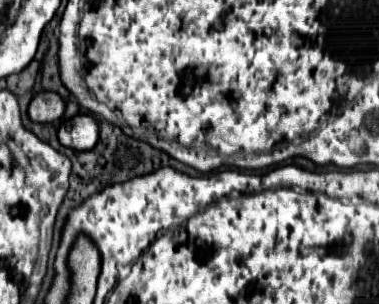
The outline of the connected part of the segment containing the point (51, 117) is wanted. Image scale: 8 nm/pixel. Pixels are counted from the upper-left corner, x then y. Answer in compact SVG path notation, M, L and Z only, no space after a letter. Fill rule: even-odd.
M53 91L37 93L29 105L29 117L31 121L37 123L53 123L61 119L63 113L65 113L65 101L61 99L59 93Z

